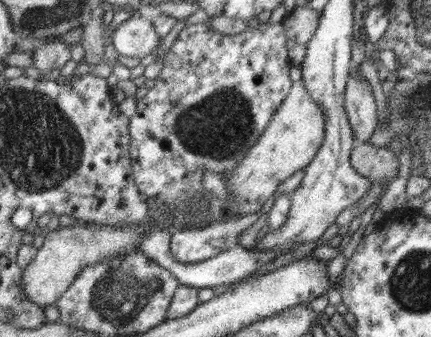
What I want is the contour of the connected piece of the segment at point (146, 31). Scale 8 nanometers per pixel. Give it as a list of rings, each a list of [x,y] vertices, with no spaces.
[[[133,14],[110,35],[114,50],[129,63],[139,61],[154,52],[161,46],[162,39],[153,29],[153,23]]]

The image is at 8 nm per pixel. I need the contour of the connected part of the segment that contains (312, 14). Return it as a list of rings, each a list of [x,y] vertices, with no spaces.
[[[298,6],[288,12],[282,22],[287,40],[295,40],[297,44],[306,44],[317,29],[319,12],[317,10]]]

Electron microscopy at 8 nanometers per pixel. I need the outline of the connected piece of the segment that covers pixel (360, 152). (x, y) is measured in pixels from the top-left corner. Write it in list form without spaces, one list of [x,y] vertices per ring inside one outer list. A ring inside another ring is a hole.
[[[357,142],[351,150],[351,165],[358,175],[375,183],[392,181],[398,176],[399,161],[389,147],[377,147],[369,142]]]

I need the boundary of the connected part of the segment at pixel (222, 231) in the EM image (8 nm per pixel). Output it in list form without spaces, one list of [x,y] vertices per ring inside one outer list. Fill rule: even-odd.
[[[261,212],[235,216],[200,229],[178,229],[171,234],[171,253],[178,261],[194,263],[208,260],[239,244],[239,237],[252,226]]]

